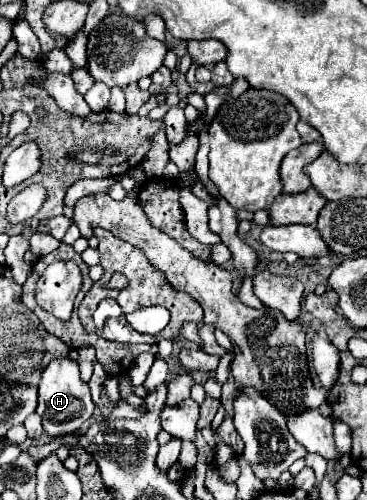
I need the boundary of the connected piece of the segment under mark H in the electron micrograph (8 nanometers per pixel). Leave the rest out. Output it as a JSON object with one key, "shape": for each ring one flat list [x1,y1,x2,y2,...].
{"shape":[[60,357,60,359,50,361,50,365,42,371,42,379,38,383,38,409,36,411,40,413,44,431,50,437,76,433,92,417,94,401,90,397,88,383,84,383,80,379,80,371,78,371,76,361,72,361,68,357]]}

